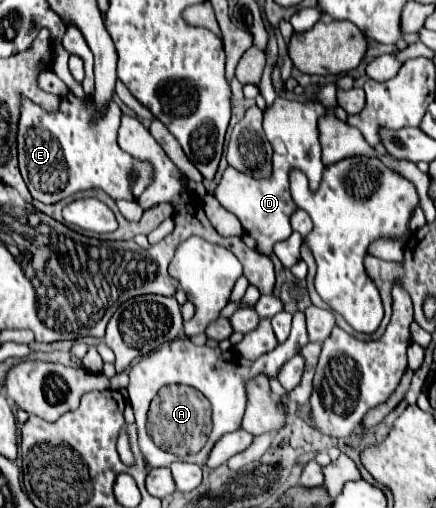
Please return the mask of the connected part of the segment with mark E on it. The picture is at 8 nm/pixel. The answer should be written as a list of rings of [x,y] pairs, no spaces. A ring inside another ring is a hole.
[[[73,93],[63,97],[59,109],[53,113],[45,111],[43,107],[39,107],[37,103],[33,103],[27,97],[21,99],[21,115],[19,115],[19,125],[17,125],[17,157],[19,157],[19,169],[23,175],[23,181],[27,183],[27,189],[31,191],[33,199],[43,201],[43,203],[57,203],[61,199],[71,197],[77,191],[99,187],[107,195],[111,195],[115,201],[119,201],[119,199],[135,201],[149,187],[151,167],[147,163],[135,159],[133,155],[121,151],[121,147],[117,145],[117,129],[121,125],[121,115],[123,115],[119,105],[115,101],[109,101],[105,111],[107,113],[103,113],[103,117],[99,117],[99,109],[91,97],[79,99]],[[129,171],[137,171],[137,175],[141,179],[137,183],[131,183],[127,179]]]

